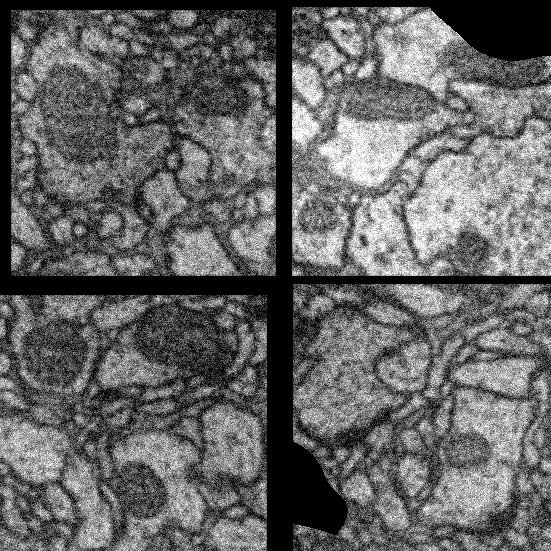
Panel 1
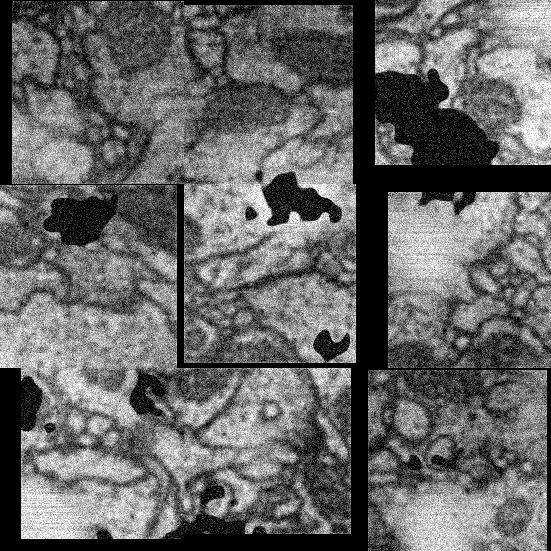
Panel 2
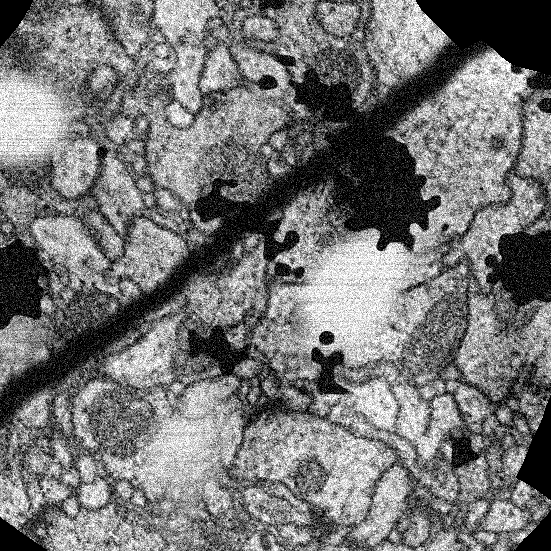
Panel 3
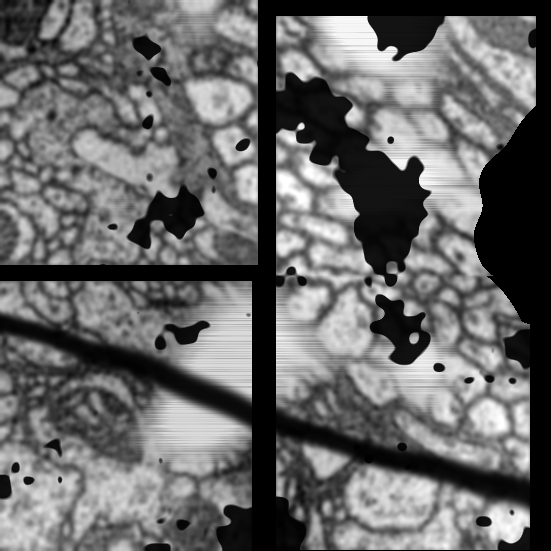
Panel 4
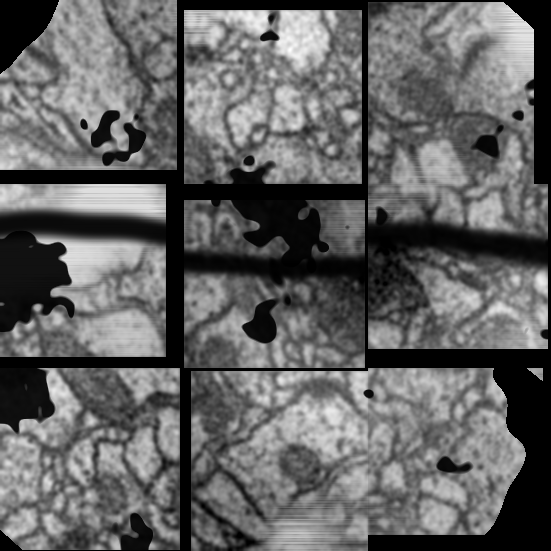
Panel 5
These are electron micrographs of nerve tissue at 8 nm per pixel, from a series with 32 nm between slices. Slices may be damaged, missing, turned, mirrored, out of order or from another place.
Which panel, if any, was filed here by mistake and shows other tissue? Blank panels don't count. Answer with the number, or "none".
4

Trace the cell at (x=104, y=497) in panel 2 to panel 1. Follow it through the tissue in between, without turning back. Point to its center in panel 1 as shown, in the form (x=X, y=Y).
(x=478, y=458)

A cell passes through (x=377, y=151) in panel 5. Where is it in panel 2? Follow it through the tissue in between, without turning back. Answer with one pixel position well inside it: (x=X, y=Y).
(x=113, y=151)

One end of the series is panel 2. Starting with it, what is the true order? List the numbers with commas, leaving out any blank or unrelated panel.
2, 3, 5, 1

